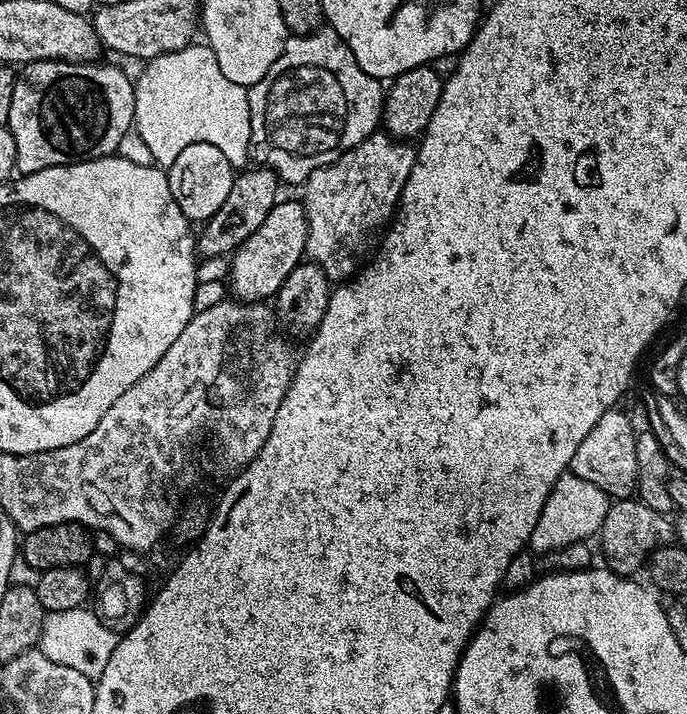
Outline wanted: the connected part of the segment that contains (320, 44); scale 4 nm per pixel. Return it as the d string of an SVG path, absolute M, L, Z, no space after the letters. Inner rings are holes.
M322 26L317 32L305 36L289 35L278 62L274 62L264 77L248 89L248 155L257 165L272 169L285 185L303 185L311 172L334 162L343 152L349 152L381 127L385 95L385 85L358 66L350 46L333 28Z

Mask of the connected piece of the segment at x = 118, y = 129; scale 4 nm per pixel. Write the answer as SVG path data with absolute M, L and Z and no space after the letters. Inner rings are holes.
M35 60L19 69L6 125L14 138L19 175L113 155L128 132L130 136L136 118L133 77L104 63Z

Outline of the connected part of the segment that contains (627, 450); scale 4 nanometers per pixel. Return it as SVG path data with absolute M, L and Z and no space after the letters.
M619 407L606 410L602 418L578 442L578 450L574 450L574 458L570 470L578 478L594 482L598 490L602 490L609 498L616 500L627 500L636 492L636 479L638 478L638 450L636 449L636 438L638 428L632 425L632 420L626 413L620 412Z

